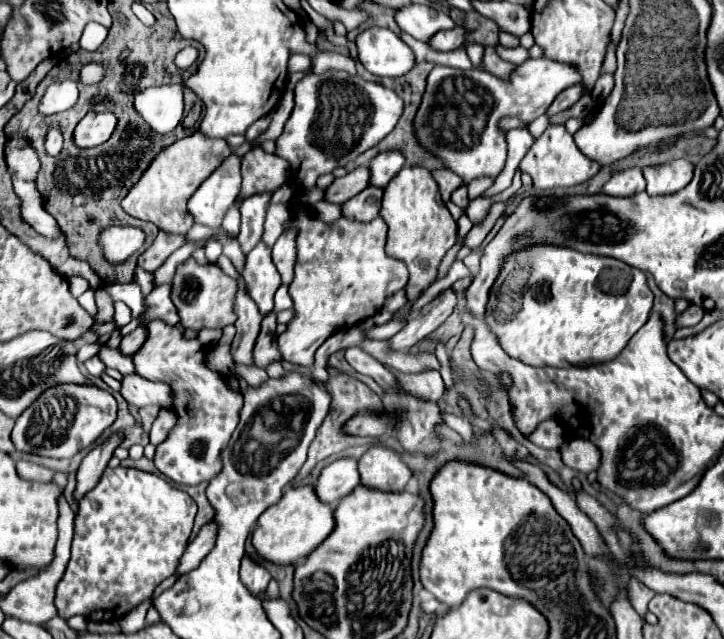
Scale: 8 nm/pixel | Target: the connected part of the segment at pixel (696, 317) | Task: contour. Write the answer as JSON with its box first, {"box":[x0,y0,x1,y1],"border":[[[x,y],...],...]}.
{"box":[676,304,704,328],"border":[[[691,304],[682,314],[676,319],[676,328],[693,327],[697,325],[704,316],[704,309],[700,306]]]}

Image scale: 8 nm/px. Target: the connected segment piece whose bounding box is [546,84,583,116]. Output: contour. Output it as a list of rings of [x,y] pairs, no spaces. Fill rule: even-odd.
[[[583,85],[580,86],[570,86],[568,90],[564,90],[552,104],[550,104],[550,108],[546,110],[546,114],[548,116],[554,116],[554,114],[558,114],[558,112],[562,112],[562,110],[566,110],[566,108],[570,108],[580,96],[582,96],[582,92],[580,92],[580,88],[583,89]]]

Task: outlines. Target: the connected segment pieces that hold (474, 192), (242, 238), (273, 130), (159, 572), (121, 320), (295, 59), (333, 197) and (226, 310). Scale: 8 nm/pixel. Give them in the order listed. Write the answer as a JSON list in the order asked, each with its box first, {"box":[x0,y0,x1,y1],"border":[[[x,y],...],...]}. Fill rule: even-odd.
[{"box":[468,177,494,200],"border":[[[480,177],[472,180],[468,185],[468,197],[469,200],[476,198],[491,187],[494,183],[494,180],[489,177]]]},{"box":[238,194,270,254],"border":[[[256,194],[256,198],[246,198],[242,202],[242,208],[240,208],[242,228],[238,234],[238,242],[244,254],[248,254],[262,238],[268,202],[270,202],[270,194]]]},{"box":[254,90,293,145],"border":[[[285,90],[280,97],[277,107],[272,111],[272,122],[270,123],[270,126],[263,134],[254,140],[254,145],[260,145],[262,142],[267,140],[276,140],[276,138],[280,136],[282,129],[284,128],[284,124],[287,122],[293,110],[293,99],[293,90]]]},{"box":[56,466,196,622],"border":[[[124,466],[106,468],[96,488],[80,500],[80,512],[74,520],[72,558],[56,588],[58,614],[62,618],[82,614],[94,622],[120,620],[148,598],[162,580],[176,572],[192,534],[194,516],[196,502],[162,476]]]},{"box":[114,302,132,326],"border":[[[116,302],[114,308],[116,308],[114,320],[116,320],[118,326],[126,326],[126,324],[132,322],[132,312],[130,312],[130,308],[128,308],[124,302]]]},{"box":[288,54,310,72],"border":[[[294,54],[288,62],[290,72],[306,72],[310,68],[310,58],[304,58],[304,54]]]},{"box":[326,166,370,204],"border":[[[358,166],[342,178],[336,178],[332,186],[326,190],[326,202],[344,204],[352,196],[360,194],[366,186],[370,186],[370,170],[368,166]]]},{"box":[172,258,236,330],"border":[[[188,258],[178,266],[176,276],[172,280],[172,300],[178,308],[184,328],[202,330],[202,328],[224,328],[236,322],[234,312],[234,296],[236,296],[236,280],[226,276],[216,264],[202,266],[194,258]]]}]

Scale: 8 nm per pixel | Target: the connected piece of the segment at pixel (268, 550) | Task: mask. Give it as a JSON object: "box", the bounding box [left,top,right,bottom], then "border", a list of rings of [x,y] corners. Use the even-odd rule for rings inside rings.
{"box":[252,486,334,564],"border":[[[292,486],[282,494],[276,506],[270,506],[256,522],[252,544],[256,552],[274,564],[296,564],[318,548],[332,534],[334,508],[316,496],[314,486]]]}

